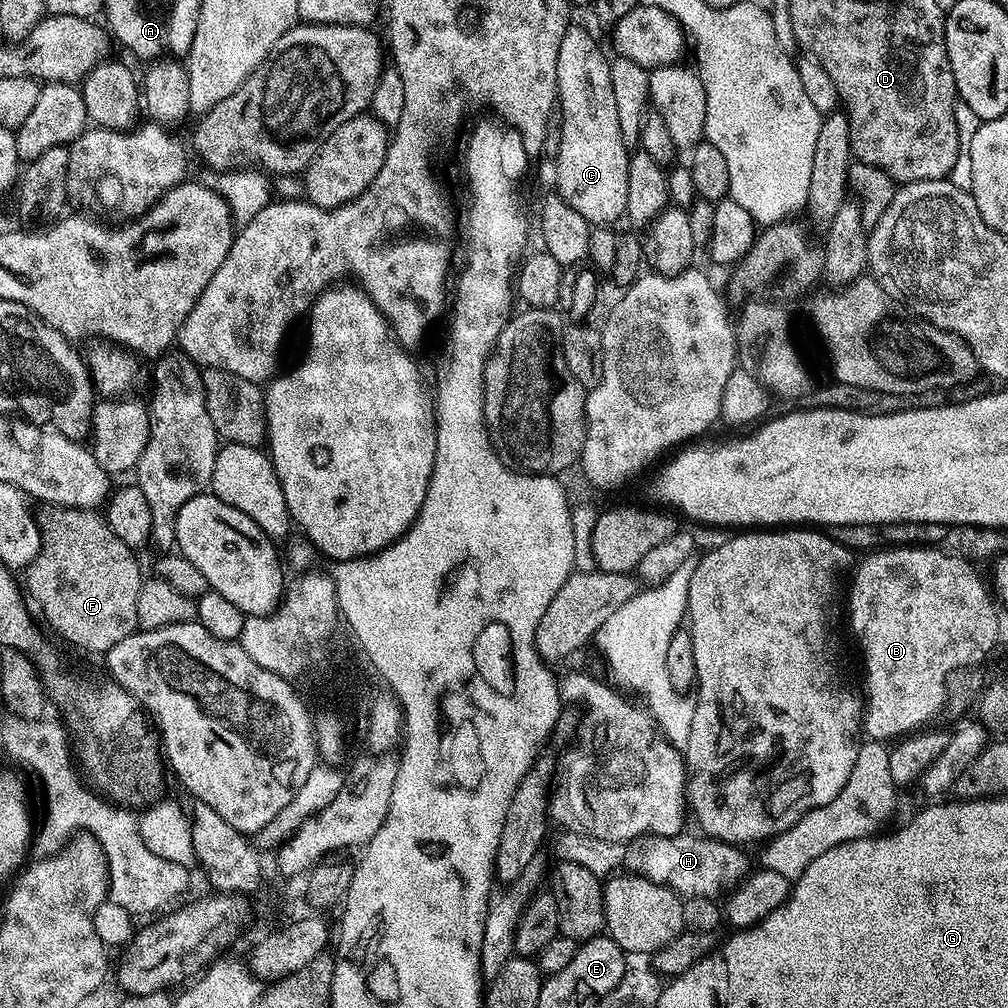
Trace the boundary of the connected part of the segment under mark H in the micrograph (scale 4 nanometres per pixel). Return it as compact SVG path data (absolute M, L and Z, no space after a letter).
M703 834L688 836L641 836L628 853L629 873L645 876L673 888L681 898L697 896L719 901L744 883L750 875L748 856L743 847L713 840Z

